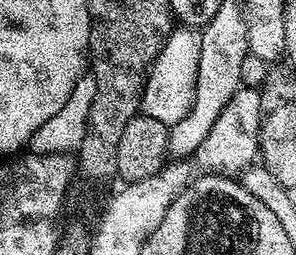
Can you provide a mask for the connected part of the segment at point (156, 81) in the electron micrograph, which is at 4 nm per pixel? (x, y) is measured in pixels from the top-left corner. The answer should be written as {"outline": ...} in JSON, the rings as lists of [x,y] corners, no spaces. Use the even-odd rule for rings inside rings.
{"outline":[[[180,24],[172,28],[163,50],[151,65],[151,72],[147,74],[147,83],[143,87],[142,112],[153,119],[161,119],[161,123],[173,126],[189,111],[195,103],[195,84],[197,83],[197,63],[201,59],[202,32],[190,25]]]}

